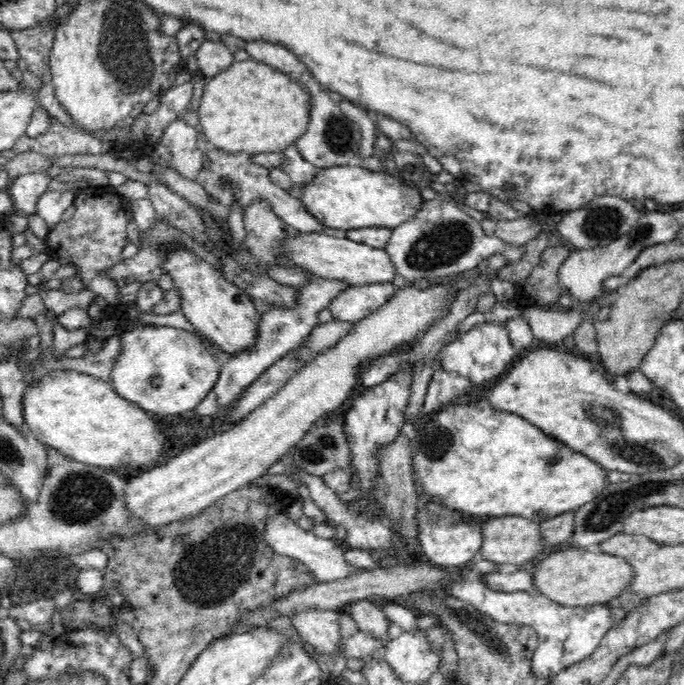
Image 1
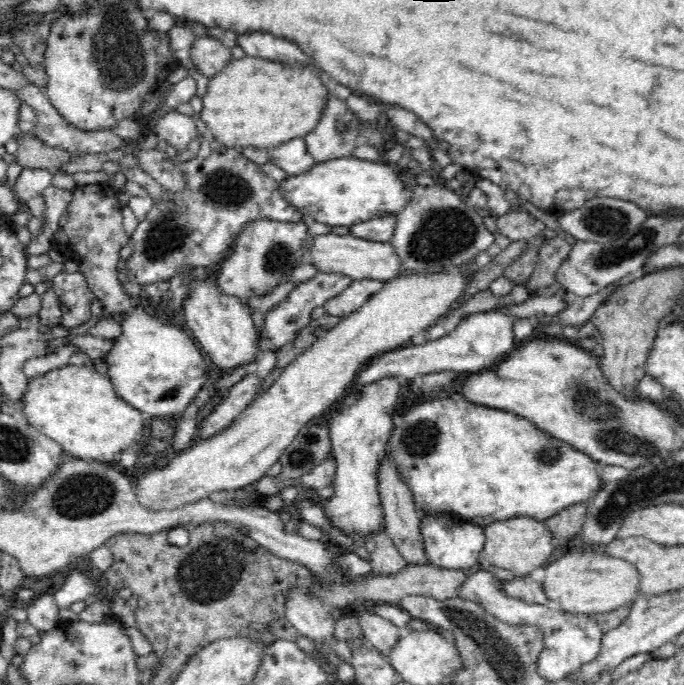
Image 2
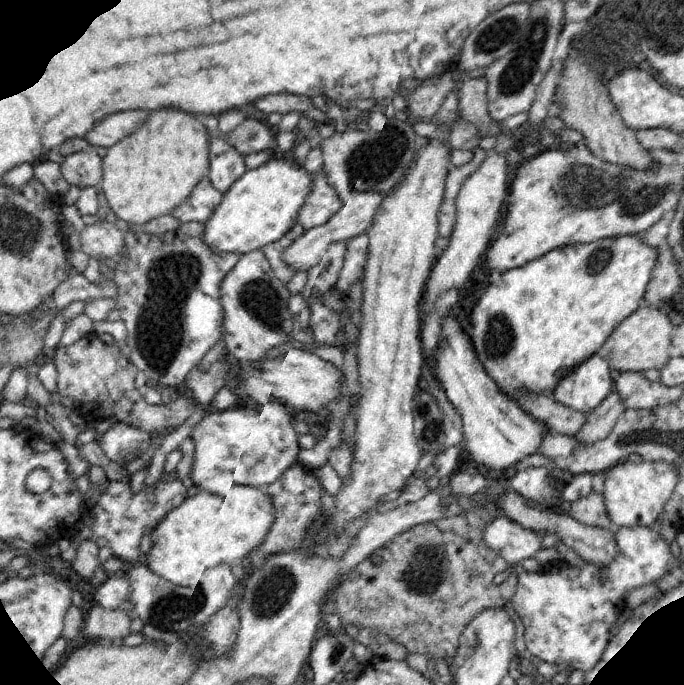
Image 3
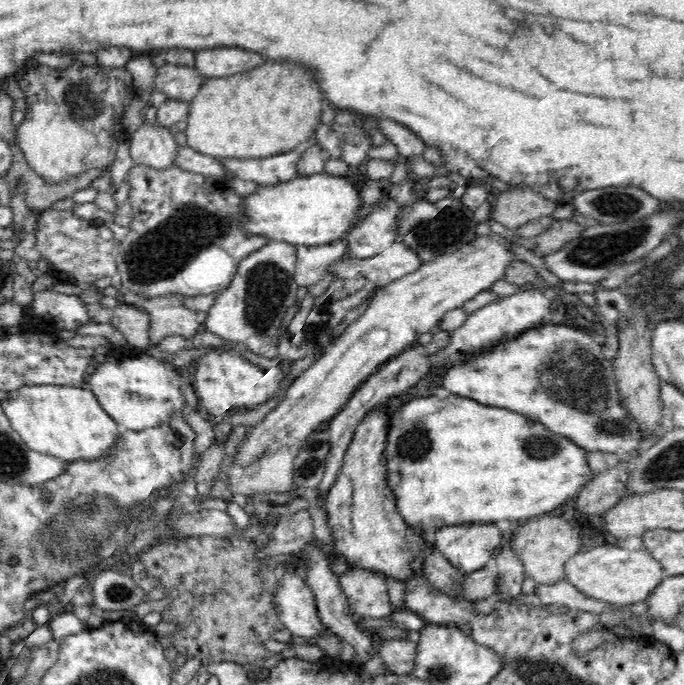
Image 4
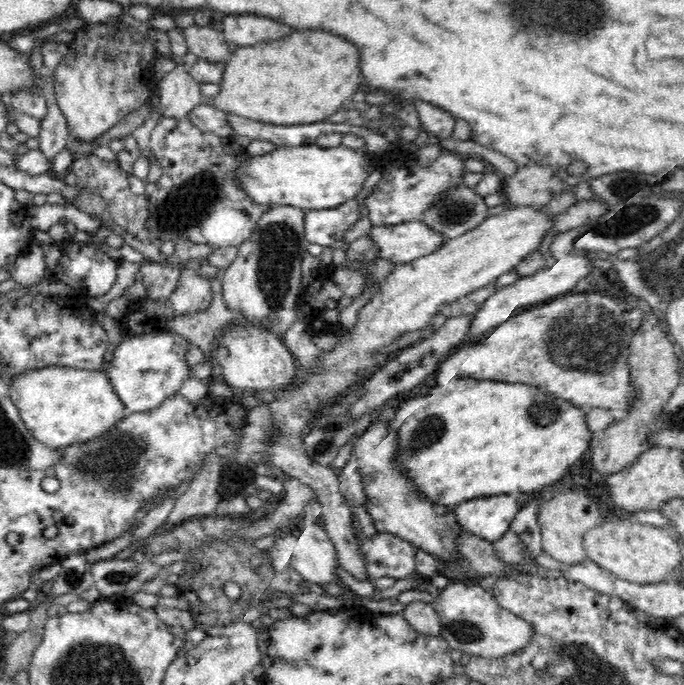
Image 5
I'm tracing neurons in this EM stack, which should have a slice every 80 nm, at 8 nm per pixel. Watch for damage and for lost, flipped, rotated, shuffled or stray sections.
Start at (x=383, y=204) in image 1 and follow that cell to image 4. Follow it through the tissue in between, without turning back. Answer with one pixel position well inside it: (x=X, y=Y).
(x=316, y=210)

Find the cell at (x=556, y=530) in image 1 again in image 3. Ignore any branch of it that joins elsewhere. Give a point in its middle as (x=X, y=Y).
(x=665, y=282)

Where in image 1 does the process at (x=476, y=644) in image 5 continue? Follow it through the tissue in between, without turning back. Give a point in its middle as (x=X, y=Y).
(x=411, y=655)

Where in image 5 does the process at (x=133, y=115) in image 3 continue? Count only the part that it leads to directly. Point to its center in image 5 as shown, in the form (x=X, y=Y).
(x=241, y=30)

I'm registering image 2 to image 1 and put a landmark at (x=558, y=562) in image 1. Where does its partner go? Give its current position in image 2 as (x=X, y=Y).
(x=558, y=565)

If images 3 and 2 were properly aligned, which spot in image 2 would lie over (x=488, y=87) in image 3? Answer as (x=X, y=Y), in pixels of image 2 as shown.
(x=570, y=251)

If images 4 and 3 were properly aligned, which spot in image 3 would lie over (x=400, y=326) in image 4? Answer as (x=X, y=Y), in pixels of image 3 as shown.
(x=412, y=249)

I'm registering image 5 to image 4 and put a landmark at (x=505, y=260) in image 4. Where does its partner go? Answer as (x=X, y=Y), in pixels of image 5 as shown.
(x=518, y=247)

